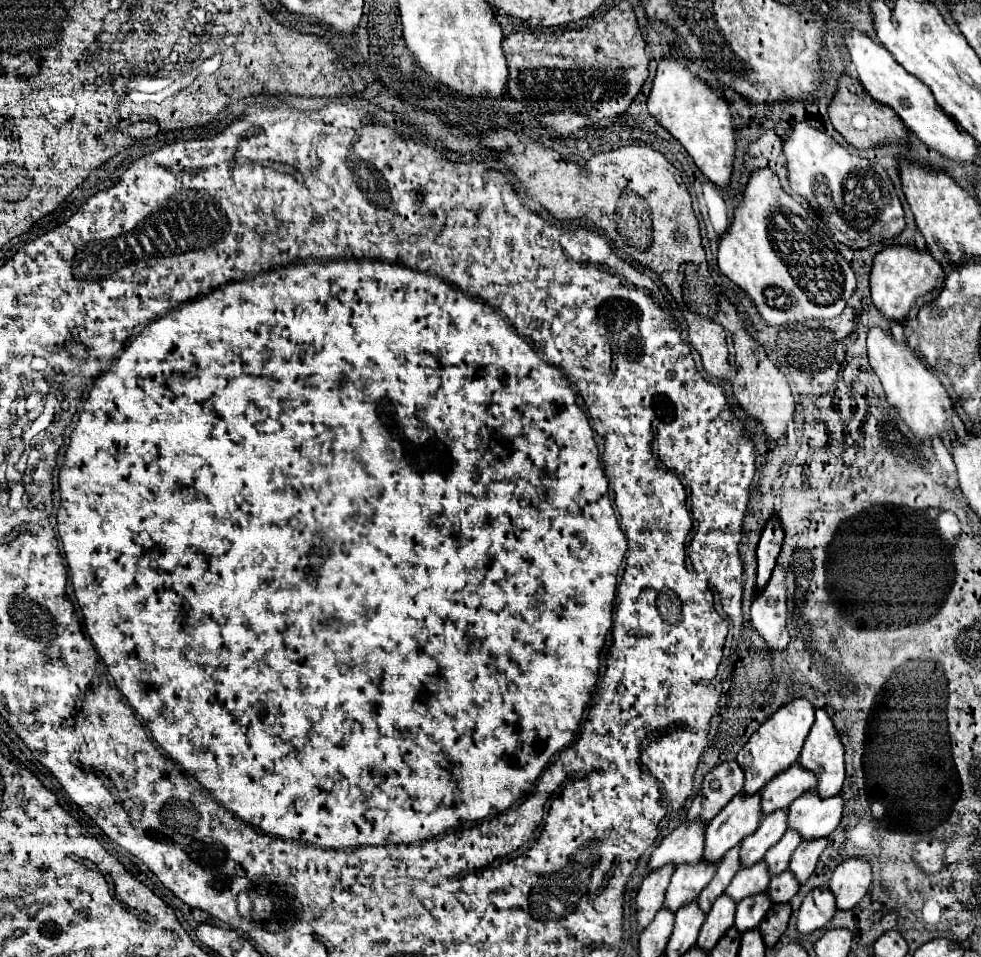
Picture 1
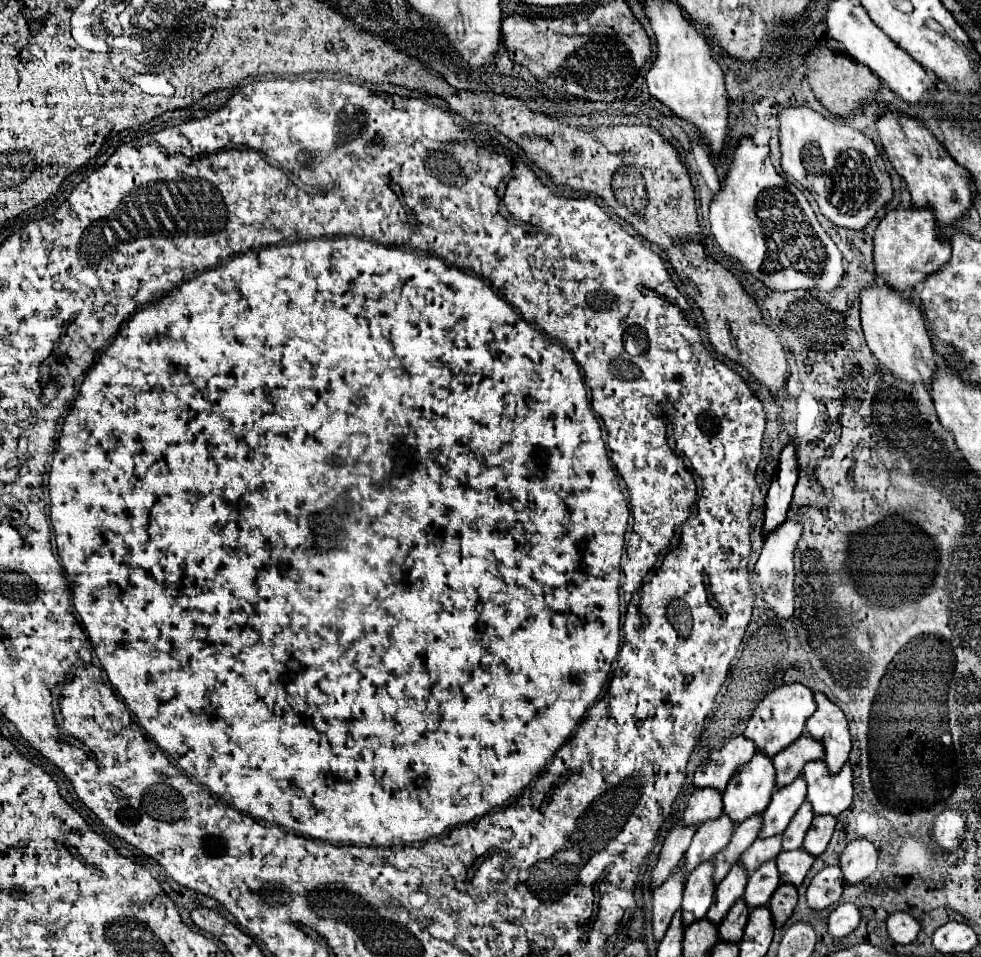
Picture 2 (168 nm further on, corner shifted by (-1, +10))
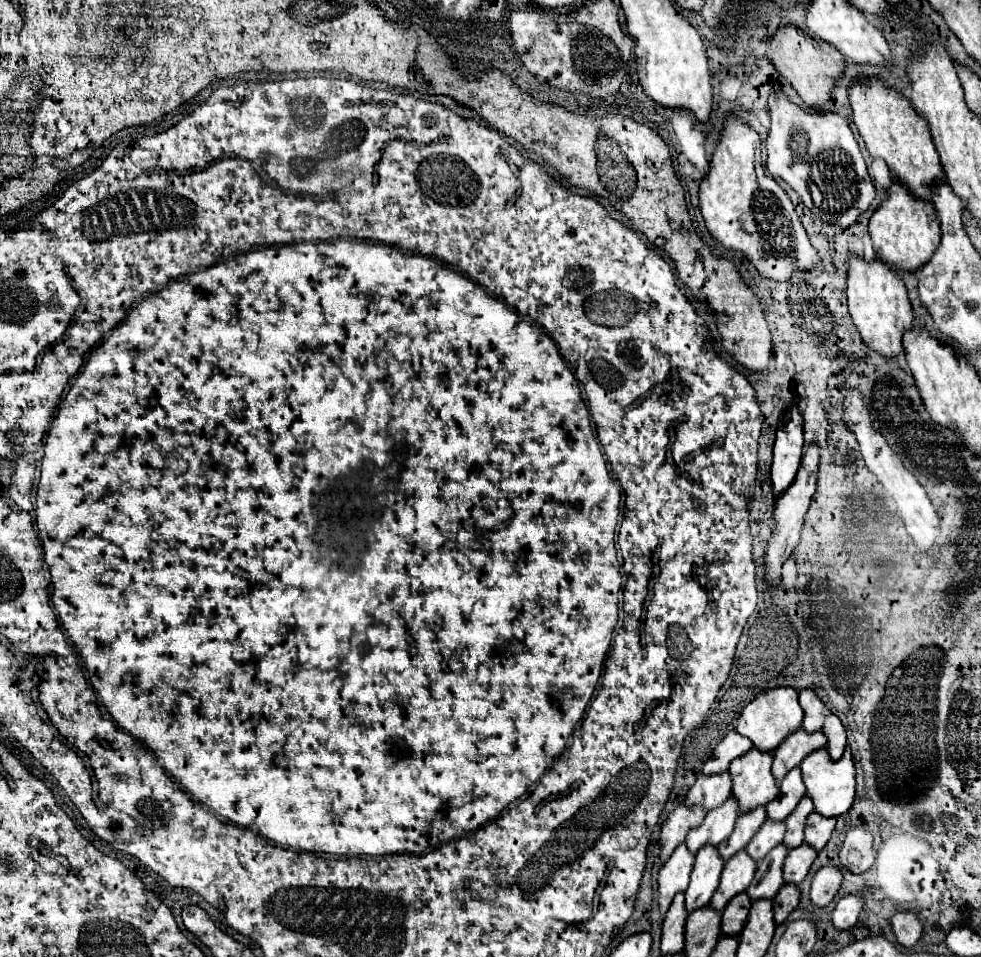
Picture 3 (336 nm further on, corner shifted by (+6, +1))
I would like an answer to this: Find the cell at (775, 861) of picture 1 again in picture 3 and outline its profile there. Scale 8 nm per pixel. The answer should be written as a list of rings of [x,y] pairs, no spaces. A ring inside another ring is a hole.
[[[802,797],[802,801],[798,803],[798,807],[792,811],[792,815],[786,819],[786,835],[784,835],[784,845],[788,849],[794,849],[798,845],[804,843],[804,825],[806,825],[806,817],[814,811],[810,797]]]

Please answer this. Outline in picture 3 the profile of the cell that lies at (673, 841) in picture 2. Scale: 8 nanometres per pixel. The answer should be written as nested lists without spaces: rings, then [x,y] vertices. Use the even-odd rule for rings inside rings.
[[[676,807],[670,815],[668,821],[662,825],[662,839],[660,839],[660,861],[664,863],[670,859],[672,851],[684,843],[686,833],[694,827],[698,827],[704,821],[706,811],[702,807]]]

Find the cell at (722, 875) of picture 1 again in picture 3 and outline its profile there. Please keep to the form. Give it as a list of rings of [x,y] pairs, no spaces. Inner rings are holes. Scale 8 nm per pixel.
[[[754,809],[750,813],[742,813],[736,819],[736,827],[734,833],[722,841],[722,845],[718,845],[718,853],[724,861],[728,861],[732,855],[736,855],[738,851],[746,849],[746,845],[750,843],[750,839],[758,833],[758,829],[762,827],[762,821],[766,821],[766,809]]]

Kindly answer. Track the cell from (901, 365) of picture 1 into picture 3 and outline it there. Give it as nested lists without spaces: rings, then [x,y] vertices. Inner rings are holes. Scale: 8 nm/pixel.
[[[852,255],[848,267],[848,307],[852,321],[862,335],[862,341],[868,349],[882,355],[886,361],[898,361],[904,353],[902,335],[912,329],[914,313],[902,279],[882,261],[874,259],[866,263],[862,257]]]

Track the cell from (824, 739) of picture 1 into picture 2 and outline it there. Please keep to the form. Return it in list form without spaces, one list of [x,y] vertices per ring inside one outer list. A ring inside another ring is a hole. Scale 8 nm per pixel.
[[[813,692],[817,710],[807,720],[807,732],[825,744],[825,762],[833,774],[841,770],[851,752],[847,718],[823,692]]]

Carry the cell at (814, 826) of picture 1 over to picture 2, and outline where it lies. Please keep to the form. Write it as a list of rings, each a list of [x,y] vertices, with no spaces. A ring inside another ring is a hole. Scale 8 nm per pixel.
[[[811,760],[803,768],[809,792],[807,800],[815,814],[839,816],[853,802],[853,770],[847,762],[839,774],[831,774],[825,760]]]

